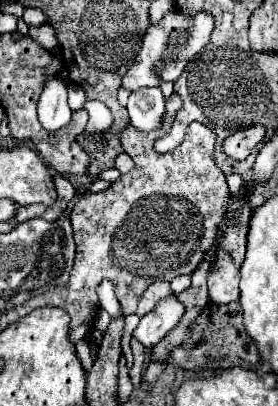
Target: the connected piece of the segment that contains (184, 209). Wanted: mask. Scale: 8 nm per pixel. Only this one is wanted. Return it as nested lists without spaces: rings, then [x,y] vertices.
[[[193,122],[185,134],[185,140],[171,154],[159,154],[153,144],[157,140],[157,132],[137,132],[133,126],[121,134],[121,144],[129,156],[135,156],[135,168],[129,174],[123,174],[117,182],[113,182],[107,190],[97,194],[85,194],[71,210],[71,226],[73,238],[77,242],[77,258],[71,270],[71,280],[67,290],[67,298],[63,296],[61,308],[71,316],[71,332],[69,340],[75,344],[79,340],[87,340],[93,332],[93,322],[97,312],[101,310],[97,286],[103,278],[115,282],[117,300],[123,306],[123,312],[131,314],[137,310],[137,302],[155,280],[173,280],[175,276],[193,274],[203,262],[205,254],[215,246],[217,226],[221,216],[225,214],[225,204],[229,200],[229,190],[225,182],[225,174],[217,168],[213,160],[215,148],[215,132],[205,124]]]

